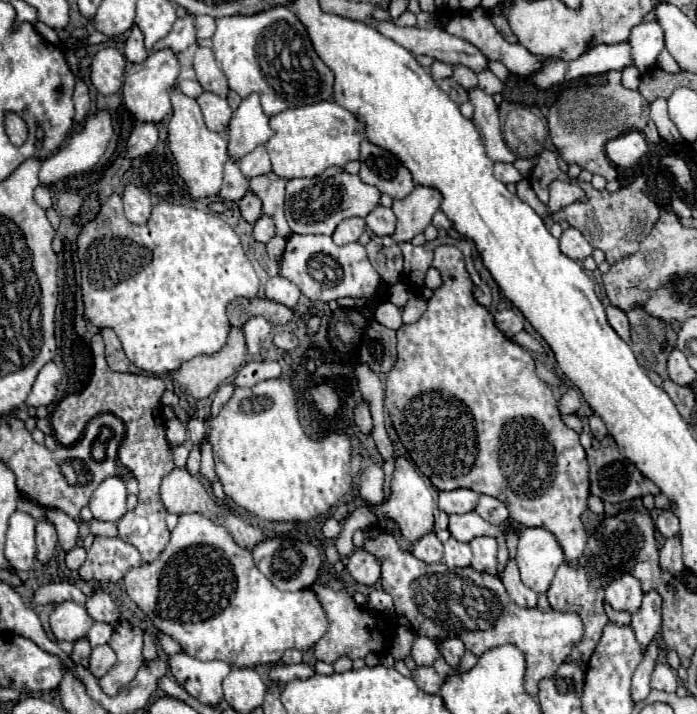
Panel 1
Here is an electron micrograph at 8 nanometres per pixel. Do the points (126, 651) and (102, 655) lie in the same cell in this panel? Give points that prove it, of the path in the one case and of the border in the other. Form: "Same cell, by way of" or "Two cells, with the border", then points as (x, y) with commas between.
Two cells, with the border (98, 679), (105, 676), (117, 663), (117, 655), (109, 646), (109, 643)

